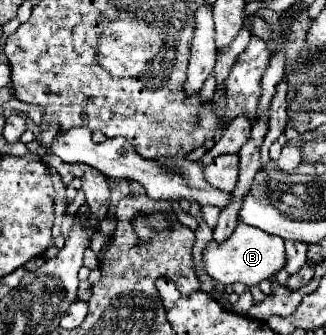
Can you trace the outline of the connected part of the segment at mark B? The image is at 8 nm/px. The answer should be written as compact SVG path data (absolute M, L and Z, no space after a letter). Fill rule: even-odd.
M238 223L236 231L232 233L232 237L228 241L224 241L224 245L216 245L216 241L212 241L206 251L204 251L204 263L206 263L206 271L208 275L216 281L216 283L224 283L224 285L232 285L232 283L244 283L248 287L258 285L264 279L270 279L274 275L278 275L280 269L284 269L286 265L286 253L284 253L284 239L264 233L262 229Z

